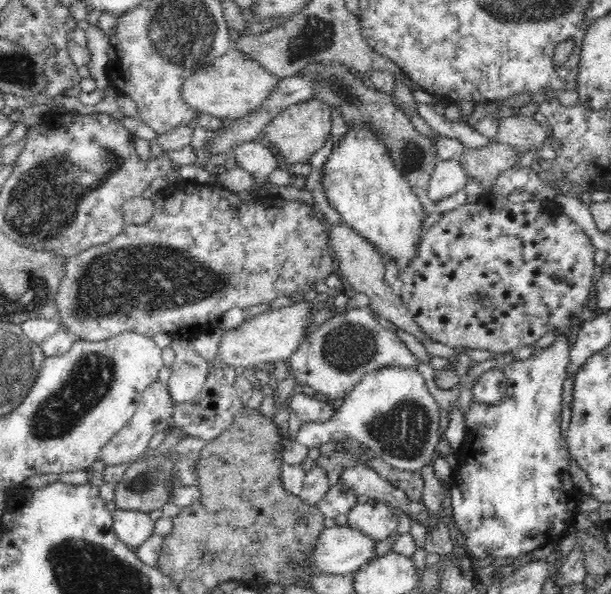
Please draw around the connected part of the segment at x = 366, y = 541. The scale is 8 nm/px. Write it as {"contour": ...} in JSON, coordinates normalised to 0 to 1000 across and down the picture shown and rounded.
{"contour":[[[570,884],[530,889],[509,928],[509,951],[527,966],[583,963],[612,938],[615,914]]]}

